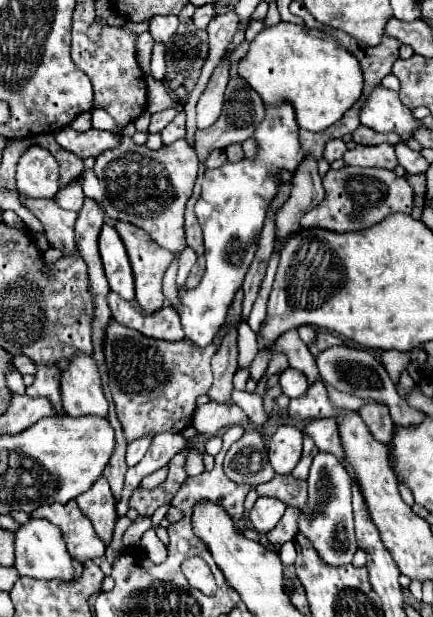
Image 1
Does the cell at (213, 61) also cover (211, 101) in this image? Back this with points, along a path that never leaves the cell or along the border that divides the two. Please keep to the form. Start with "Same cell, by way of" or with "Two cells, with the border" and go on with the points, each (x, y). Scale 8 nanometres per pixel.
Two cells, with the border (198, 129), (196, 125), (197, 102), (203, 90), (207, 87), (215, 68), (218, 68), (223, 60)

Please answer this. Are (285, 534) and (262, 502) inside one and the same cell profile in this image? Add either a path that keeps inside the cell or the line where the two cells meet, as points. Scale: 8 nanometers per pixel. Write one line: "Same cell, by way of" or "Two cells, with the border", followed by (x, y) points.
Two cells, with the border (267, 535), (267, 532), (273, 530), (281, 521), (288, 507)

